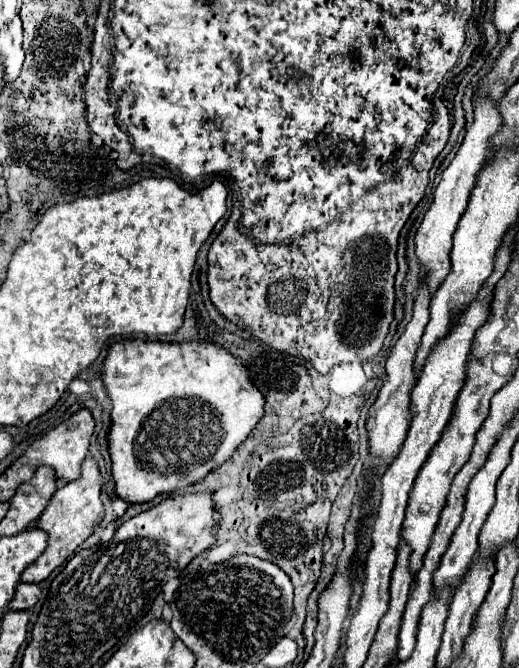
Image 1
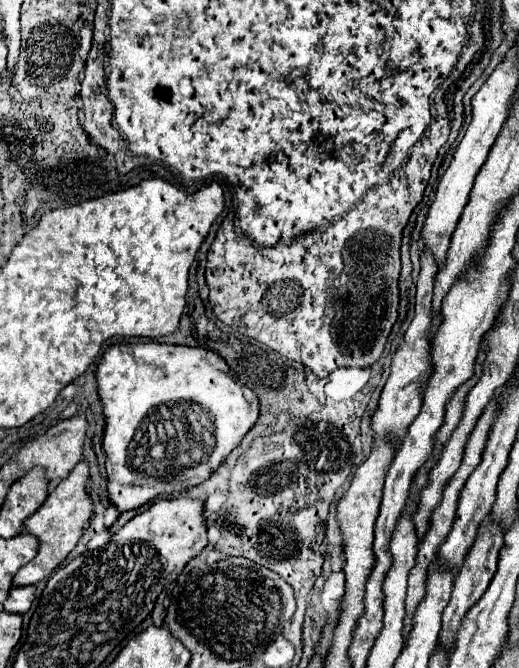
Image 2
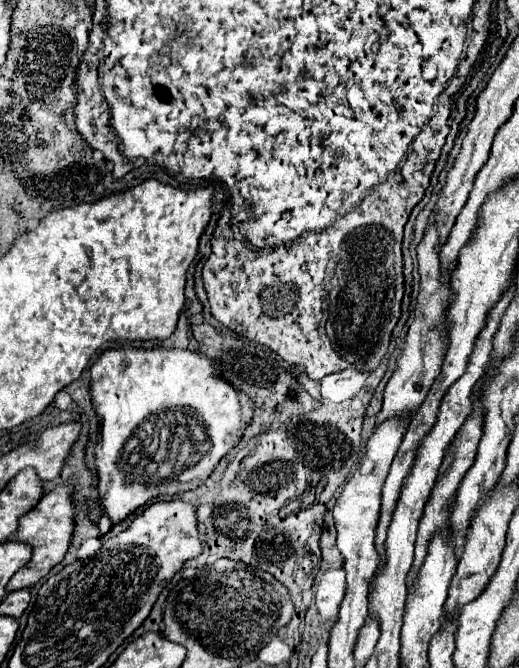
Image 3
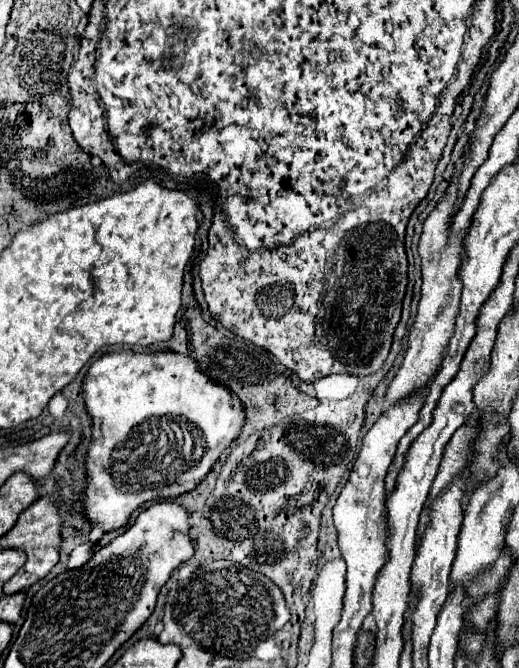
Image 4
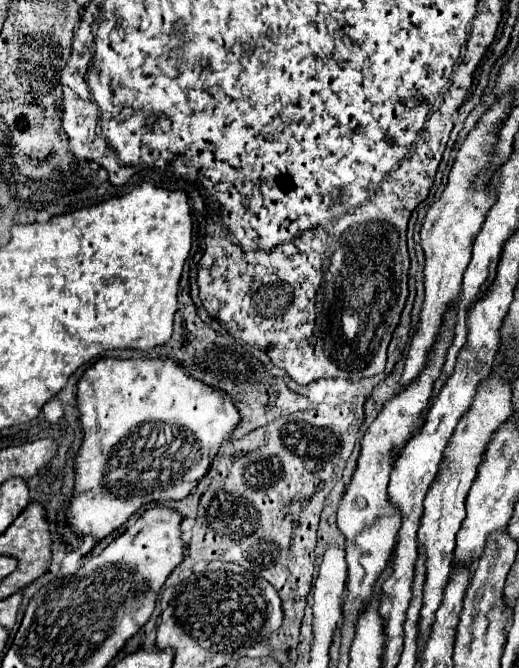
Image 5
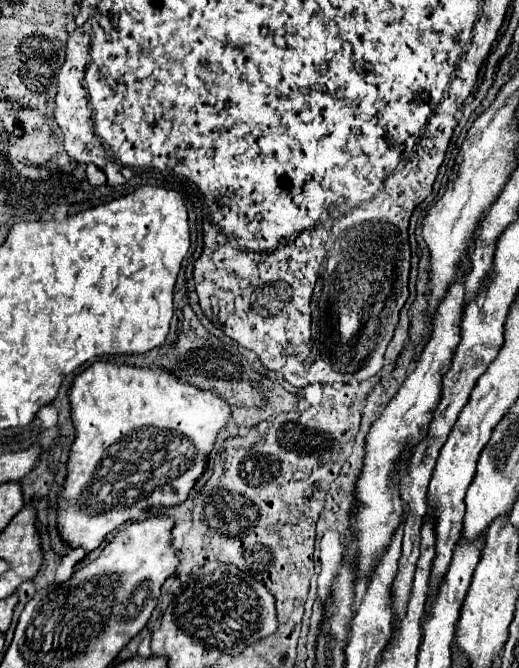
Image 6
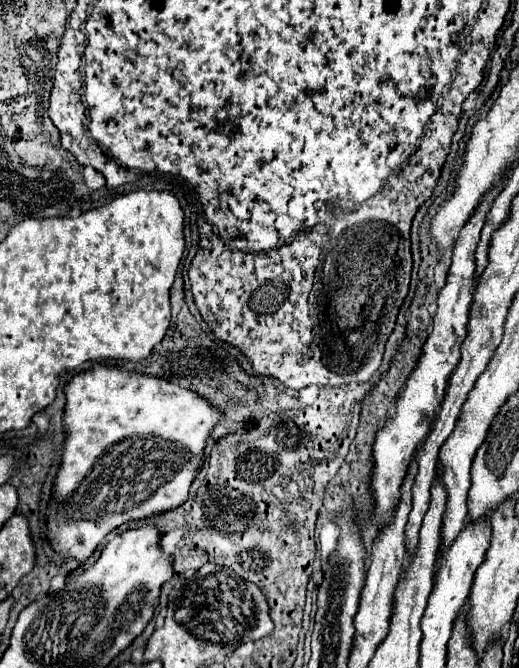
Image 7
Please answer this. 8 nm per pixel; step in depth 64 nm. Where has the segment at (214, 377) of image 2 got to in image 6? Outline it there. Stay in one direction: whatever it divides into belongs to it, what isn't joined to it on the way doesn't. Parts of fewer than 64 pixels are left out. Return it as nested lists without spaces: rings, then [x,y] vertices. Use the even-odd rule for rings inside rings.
[[[104,360],[74,378],[70,404],[76,440],[68,458],[66,484],[58,496],[58,530],[66,542],[74,548],[82,546],[86,552],[98,548],[114,528],[138,520],[152,506],[182,504],[204,474],[218,432],[232,418],[232,408],[220,394],[196,388],[162,366],[128,366]]]

